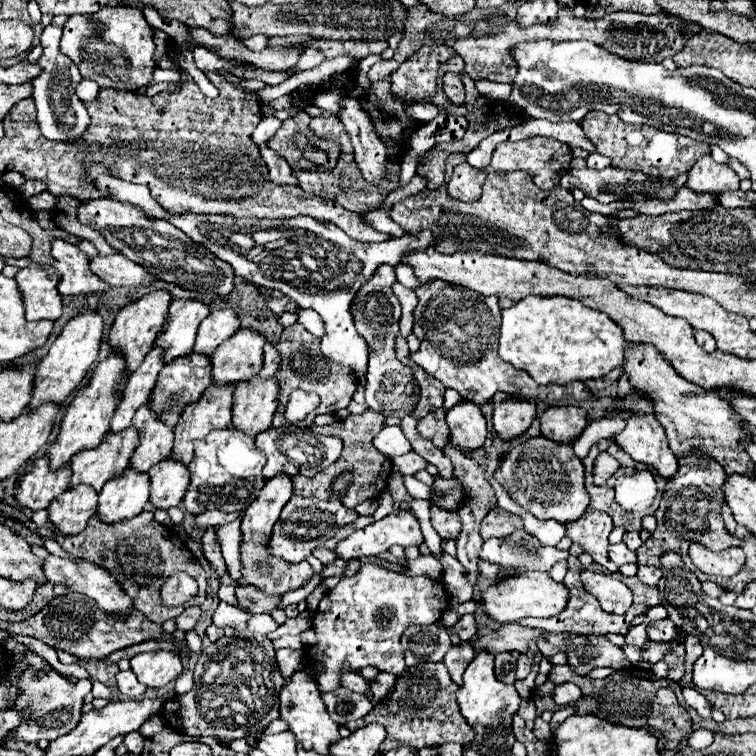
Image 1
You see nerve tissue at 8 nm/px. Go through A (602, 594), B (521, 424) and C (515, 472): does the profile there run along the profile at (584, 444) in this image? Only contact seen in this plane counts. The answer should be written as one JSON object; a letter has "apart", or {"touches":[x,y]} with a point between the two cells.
{"A":"apart","B":"apart","C":{"touches":[575,452]}}

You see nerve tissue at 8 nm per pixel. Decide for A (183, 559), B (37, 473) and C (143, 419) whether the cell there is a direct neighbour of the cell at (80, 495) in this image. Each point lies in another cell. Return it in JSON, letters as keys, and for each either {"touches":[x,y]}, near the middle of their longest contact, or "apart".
{"A":{"touches":[79,532]},"B":{"touches":[57,496]},"C":"apart"}

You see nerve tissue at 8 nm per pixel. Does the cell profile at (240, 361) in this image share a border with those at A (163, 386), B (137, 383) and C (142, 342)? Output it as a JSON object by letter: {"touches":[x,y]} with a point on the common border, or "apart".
{"A":{"touches":[210,369]},"B":"apart","C":"apart"}

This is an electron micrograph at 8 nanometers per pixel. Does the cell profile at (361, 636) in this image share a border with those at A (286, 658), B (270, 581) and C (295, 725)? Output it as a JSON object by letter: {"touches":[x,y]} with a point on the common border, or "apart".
{"A":{"touches":[303,657]},"B":"apart","C":{"touches":[317,684]}}

